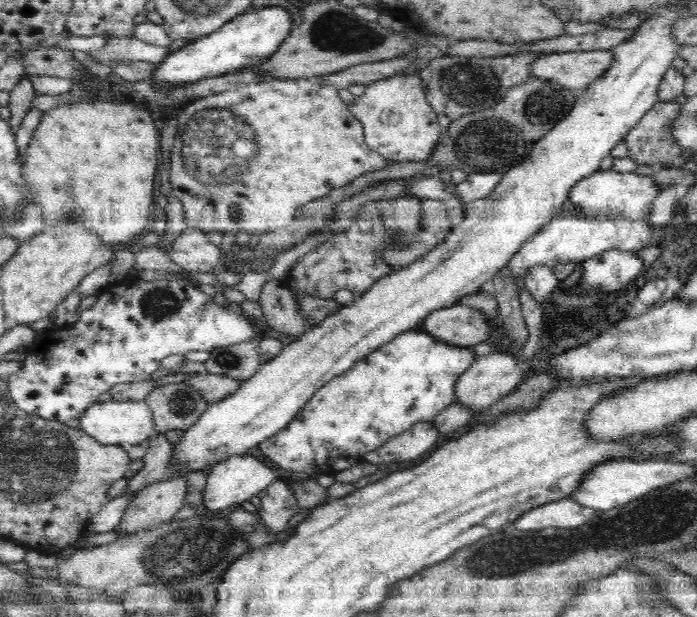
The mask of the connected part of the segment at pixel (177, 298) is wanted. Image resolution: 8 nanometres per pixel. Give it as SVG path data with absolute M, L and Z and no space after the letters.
M139 279L130 284L112 284L101 290L97 301L89 310L80 313L78 322L72 328L53 327L30 343L22 368L8 376L7 386L10 397L20 413L36 414L48 421L63 422L75 427L78 418L98 402L98 396L109 392L112 386L150 381L156 372L156 362L172 354L186 355L192 351L209 351L236 345L252 339L262 339L265 326L255 324L244 315L235 314L227 309L221 298L213 299L200 291L193 283L182 279L144 281Z

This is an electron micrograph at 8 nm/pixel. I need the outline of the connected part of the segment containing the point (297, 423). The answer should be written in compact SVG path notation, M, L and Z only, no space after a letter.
M410 330L398 334L378 350L372 351L372 354L366 355L366 358L360 359L350 370L322 386L307 400L288 426L267 438L257 449L264 460L272 460L272 466L286 470L288 476L304 474L306 478L314 478L320 474L330 474L330 470L340 472L358 466L366 461L368 453L376 451L391 438L412 429L418 422L435 422L436 416L454 402L453 393L458 377L467 372L476 359L474 348L444 345L432 339L426 332Z

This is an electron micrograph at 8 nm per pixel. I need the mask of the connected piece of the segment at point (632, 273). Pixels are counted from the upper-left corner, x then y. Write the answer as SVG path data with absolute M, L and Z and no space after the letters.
M614 249L586 259L581 266L580 285L587 290L595 289L596 293L609 294L636 278L644 268L644 261L636 252Z

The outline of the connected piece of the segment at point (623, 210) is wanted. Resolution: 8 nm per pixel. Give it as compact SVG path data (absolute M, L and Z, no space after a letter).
M596 171L579 180L570 191L570 202L576 210L588 220L630 220L648 219L652 200L660 194L661 188L648 175L635 172L620 173L613 171Z

